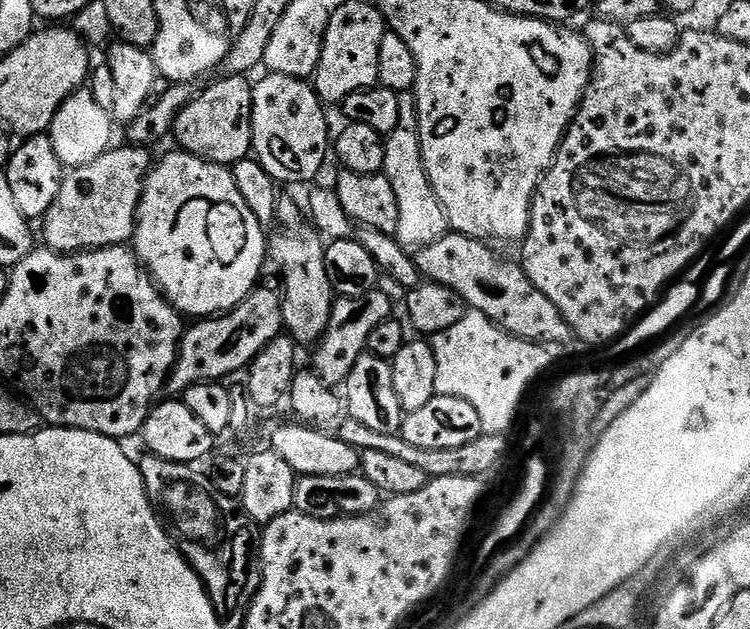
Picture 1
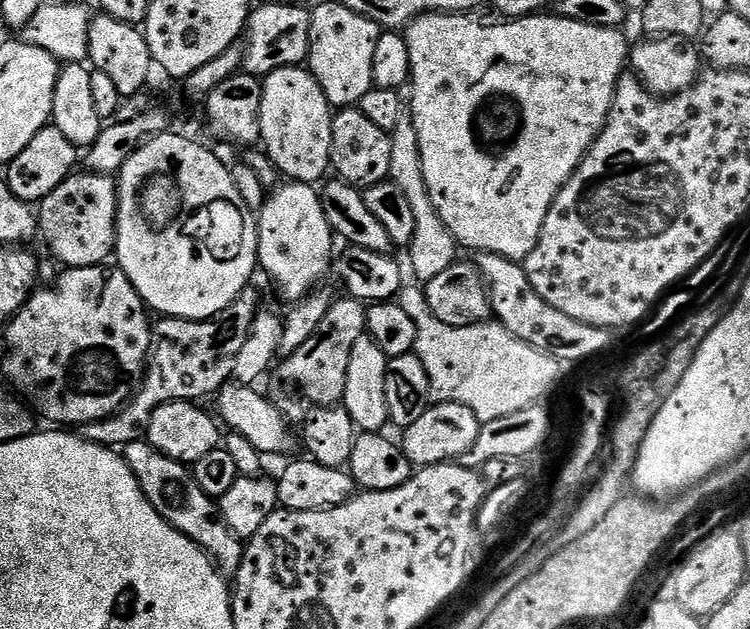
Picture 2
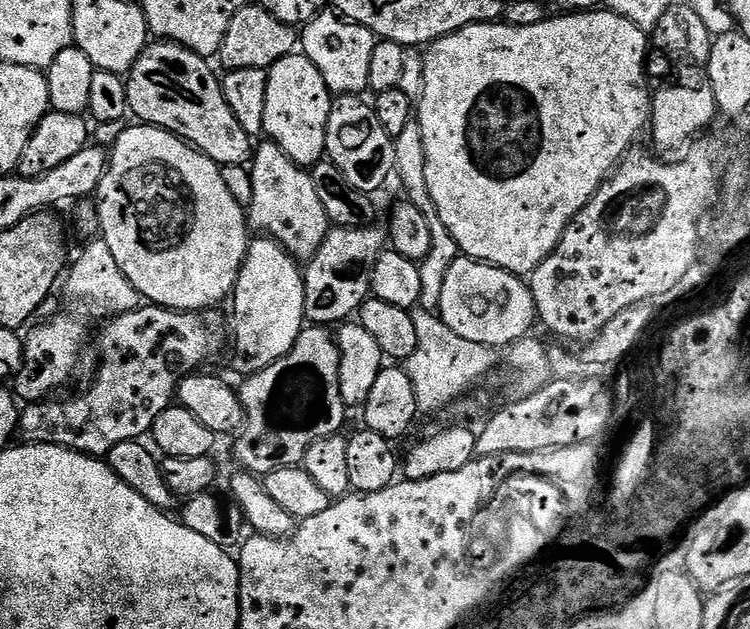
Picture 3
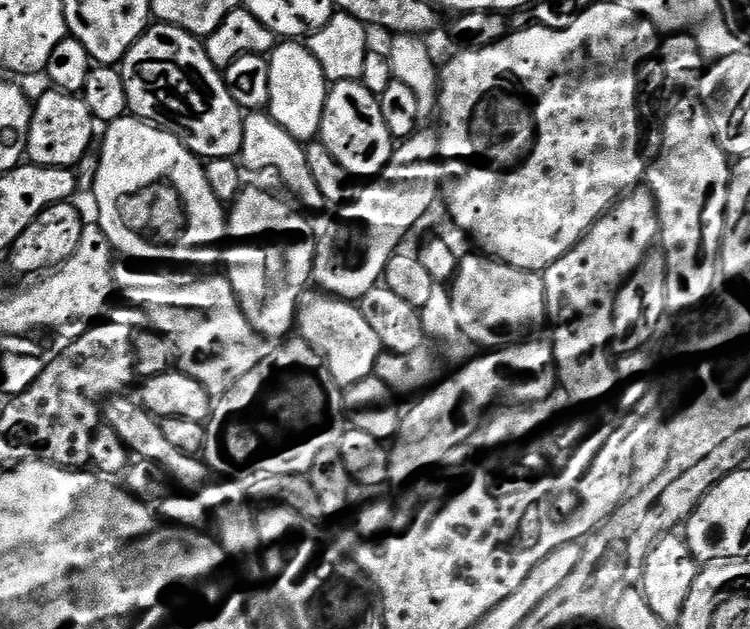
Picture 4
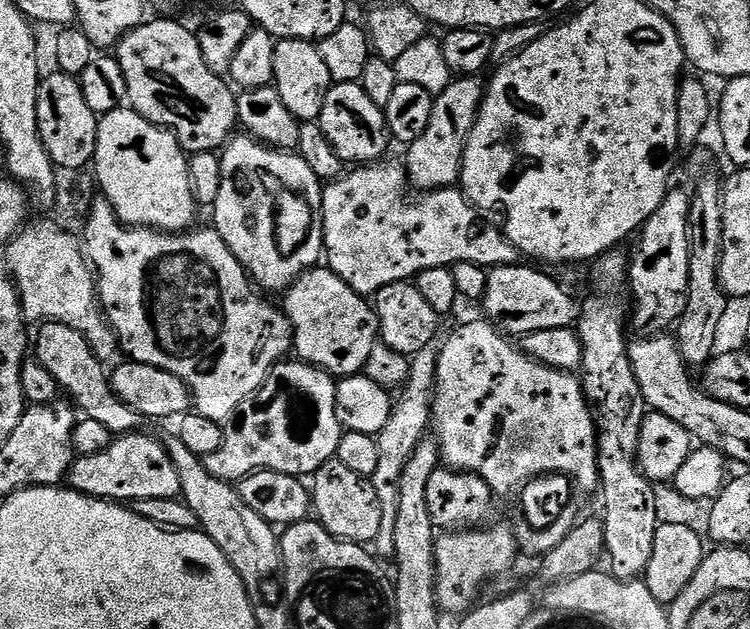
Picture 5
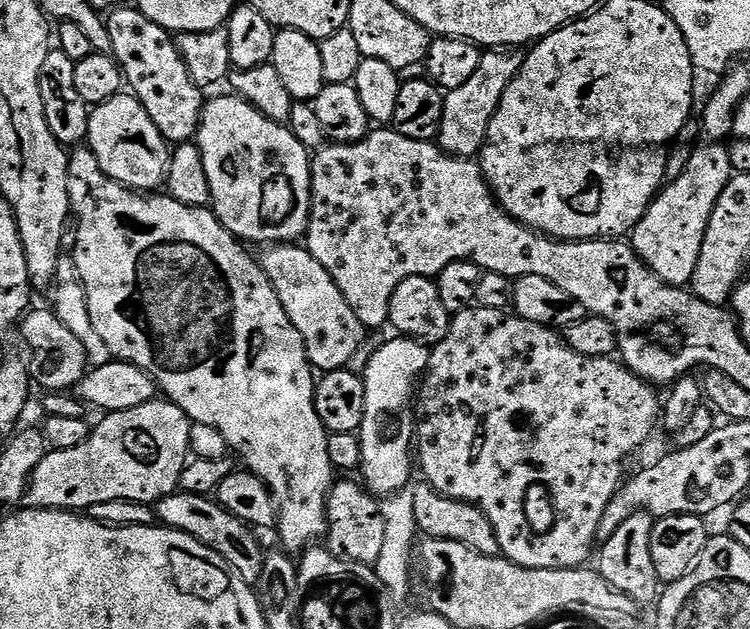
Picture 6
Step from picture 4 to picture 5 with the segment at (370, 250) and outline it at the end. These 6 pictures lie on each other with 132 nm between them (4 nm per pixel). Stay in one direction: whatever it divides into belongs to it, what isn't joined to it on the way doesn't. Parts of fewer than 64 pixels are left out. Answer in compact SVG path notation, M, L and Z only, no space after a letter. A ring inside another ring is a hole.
M479 75L460 76L453 79L451 84L433 99L430 122L426 125L426 130L422 130L422 138L418 138L406 148L406 175L413 189L451 188L459 181L464 161L464 147L486 87L485 81L480 79Z

